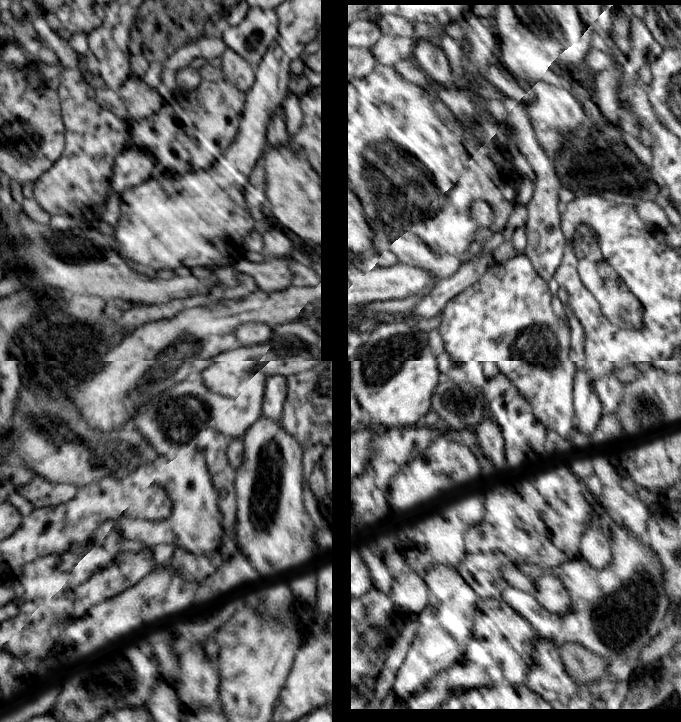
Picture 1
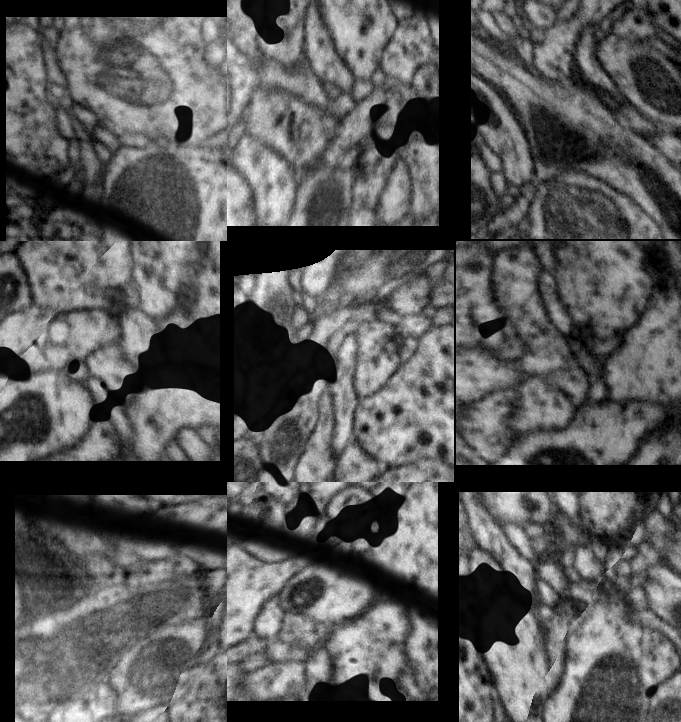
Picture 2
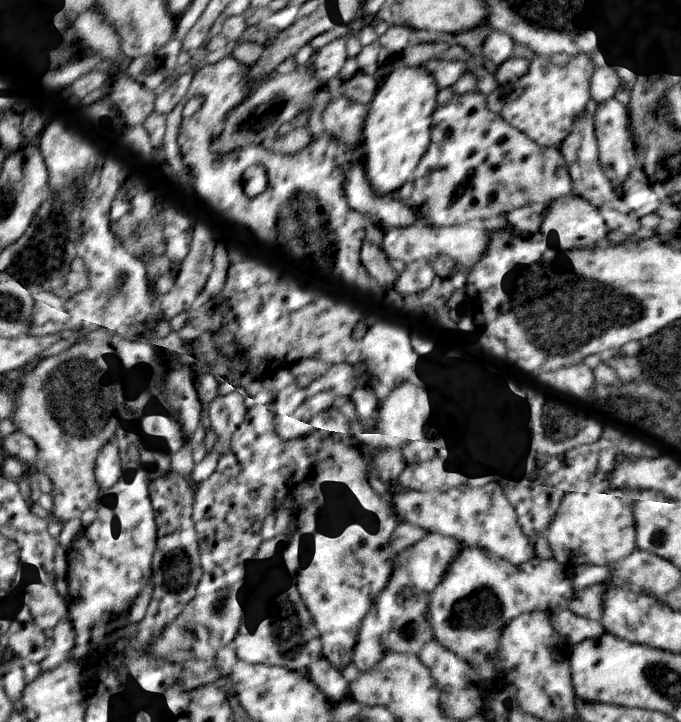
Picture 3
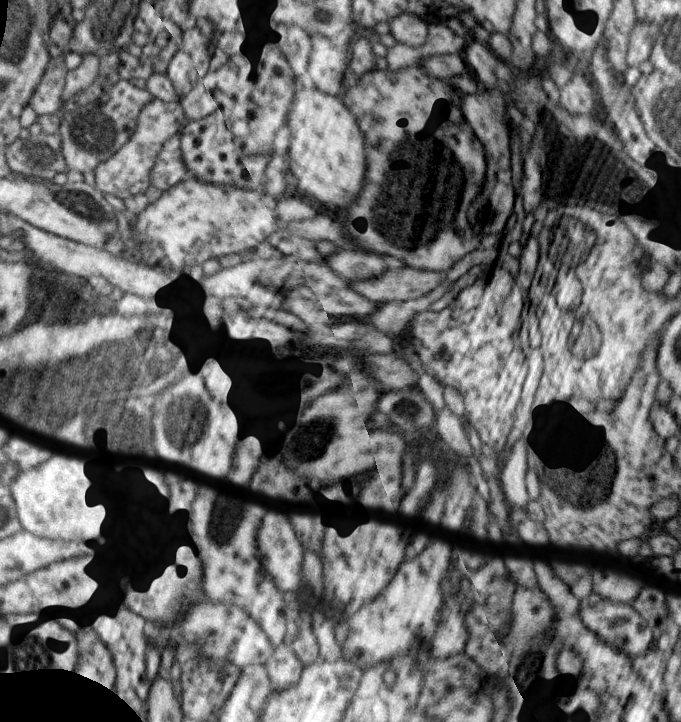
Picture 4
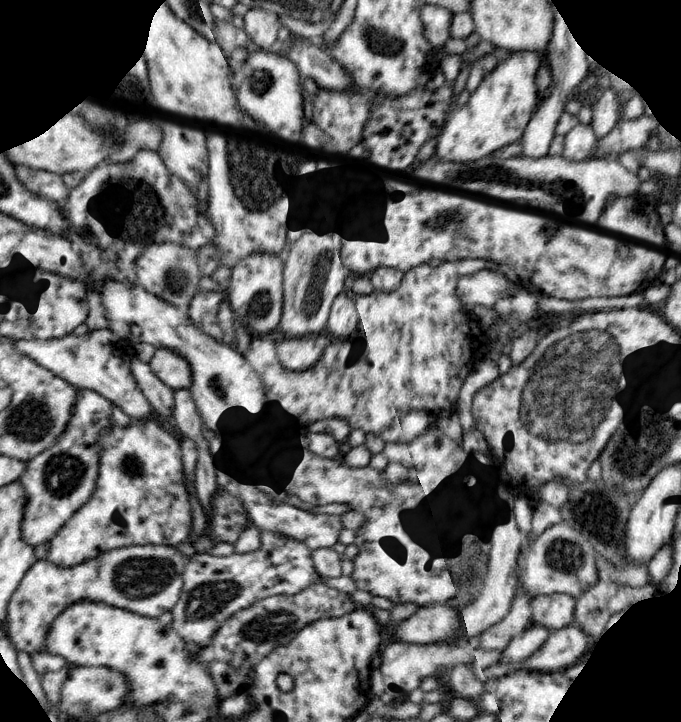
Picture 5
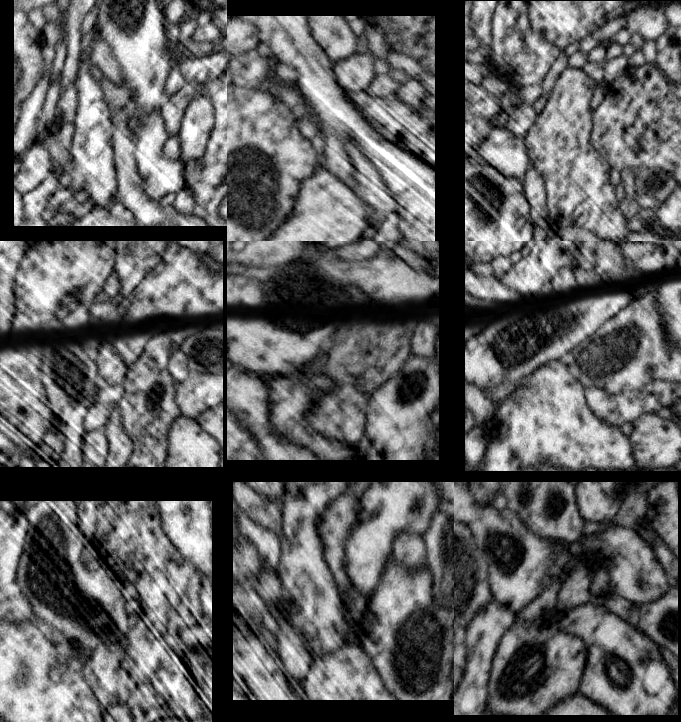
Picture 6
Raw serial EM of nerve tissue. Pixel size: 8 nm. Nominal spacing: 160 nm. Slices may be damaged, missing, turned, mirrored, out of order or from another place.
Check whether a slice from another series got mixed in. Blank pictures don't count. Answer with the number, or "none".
none

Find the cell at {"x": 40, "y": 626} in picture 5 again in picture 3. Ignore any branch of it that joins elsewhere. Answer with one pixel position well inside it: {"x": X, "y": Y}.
{"x": 274, "y": 628}

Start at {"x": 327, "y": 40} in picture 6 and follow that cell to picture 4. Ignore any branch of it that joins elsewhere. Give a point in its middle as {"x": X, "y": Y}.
{"x": 330, "y": 17}

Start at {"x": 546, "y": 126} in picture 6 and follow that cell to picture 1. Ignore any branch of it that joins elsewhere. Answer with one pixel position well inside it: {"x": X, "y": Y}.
{"x": 77, "y": 187}

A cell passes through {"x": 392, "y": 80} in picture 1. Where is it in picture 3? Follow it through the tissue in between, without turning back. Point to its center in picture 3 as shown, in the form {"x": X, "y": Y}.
{"x": 303, "y": 232}

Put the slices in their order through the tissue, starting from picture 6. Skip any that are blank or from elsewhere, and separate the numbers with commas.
6, 1, 4, 2, 3, 5

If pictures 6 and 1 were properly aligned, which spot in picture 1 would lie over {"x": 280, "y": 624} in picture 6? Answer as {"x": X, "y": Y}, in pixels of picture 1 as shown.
{"x": 420, "y": 597}

